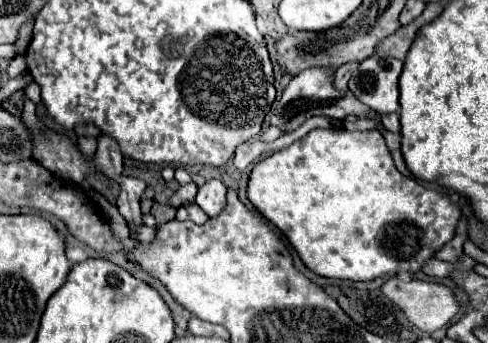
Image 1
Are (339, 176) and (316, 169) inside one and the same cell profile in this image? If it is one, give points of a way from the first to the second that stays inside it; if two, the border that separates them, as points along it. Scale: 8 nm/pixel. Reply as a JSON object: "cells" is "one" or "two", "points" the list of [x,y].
{"cells":"one","points":[[327,176]]}

